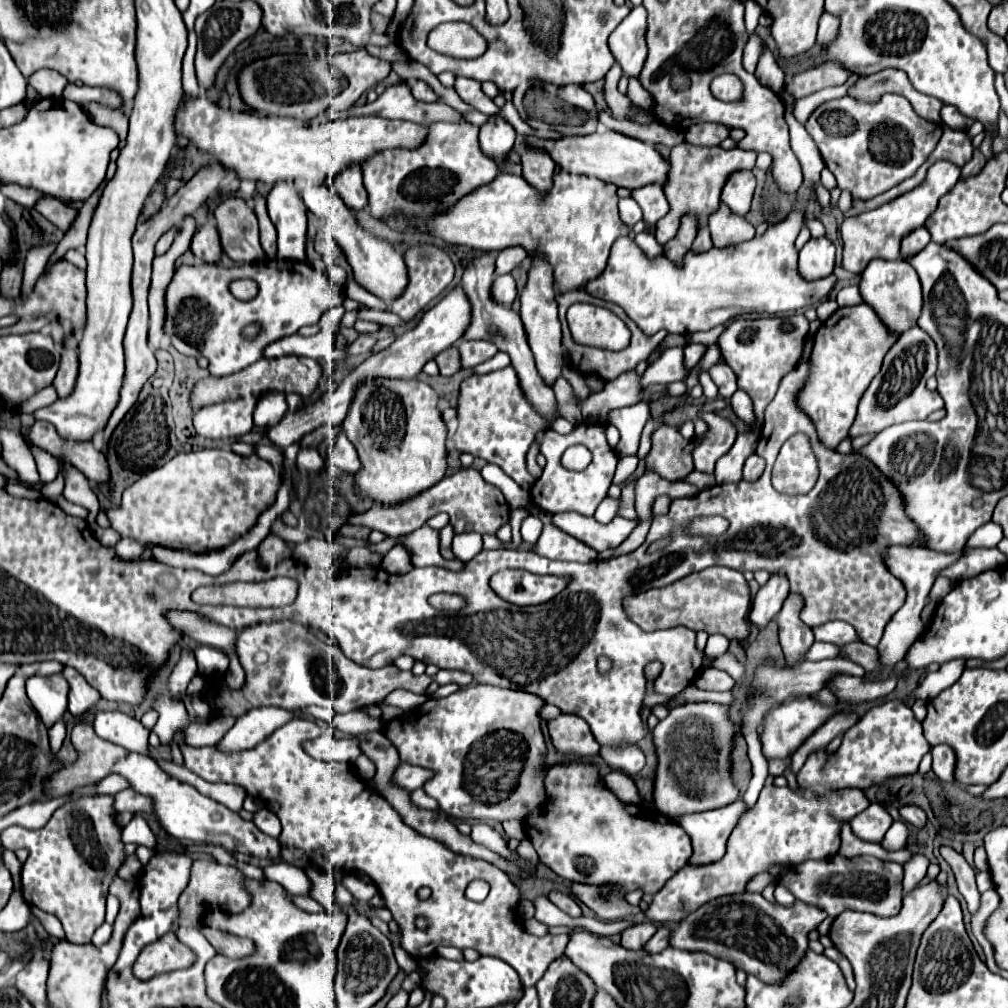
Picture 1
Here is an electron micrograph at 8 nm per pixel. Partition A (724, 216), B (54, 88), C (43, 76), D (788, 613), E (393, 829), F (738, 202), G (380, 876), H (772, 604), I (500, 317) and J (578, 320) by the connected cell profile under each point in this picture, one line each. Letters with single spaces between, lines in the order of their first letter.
A
B C
D
E G
F
H
I
J

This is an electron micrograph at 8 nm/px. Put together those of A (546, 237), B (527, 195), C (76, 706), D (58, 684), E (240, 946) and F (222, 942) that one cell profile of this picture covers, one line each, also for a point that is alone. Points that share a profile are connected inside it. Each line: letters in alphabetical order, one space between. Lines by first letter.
A B
C
D
E F

